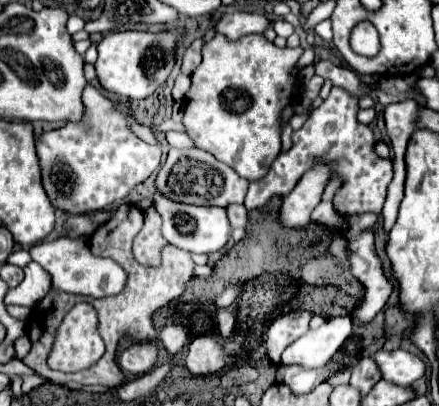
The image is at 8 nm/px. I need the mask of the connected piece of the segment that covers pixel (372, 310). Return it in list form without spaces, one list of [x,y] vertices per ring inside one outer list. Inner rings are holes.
[[[365,213],[365,215],[357,215],[357,217],[351,217],[349,219],[349,231],[347,231],[347,259],[351,263],[351,273],[353,277],[357,277],[363,285],[365,285],[365,297],[363,297],[363,303],[353,311],[355,317],[363,323],[369,323],[385,305],[385,301],[389,299],[391,295],[391,281],[385,277],[383,273],[383,265],[379,261],[379,257],[375,255],[375,245],[373,245],[373,235],[369,233],[369,229],[375,225],[377,221],[377,215],[373,213]]]

